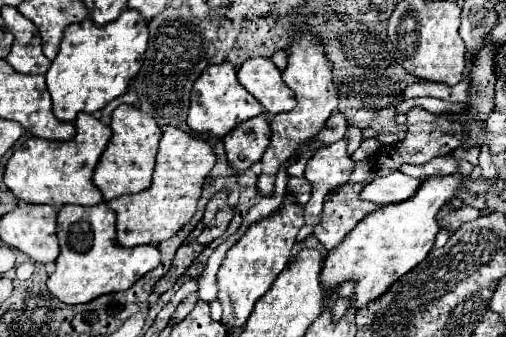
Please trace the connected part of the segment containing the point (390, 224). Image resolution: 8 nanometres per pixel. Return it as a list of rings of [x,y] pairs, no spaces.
[[[461,175],[425,179],[425,183],[411,199],[373,211],[371,215],[367,215],[367,219],[363,219],[363,223],[359,223],[347,235],[347,239],[343,239],[333,251],[327,253],[321,269],[321,281],[319,281],[325,295],[327,297],[337,295],[337,289],[343,281],[355,283],[355,291],[353,291],[355,301],[339,297],[331,307],[333,321],[339,321],[351,307],[357,311],[365,309],[371,301],[385,295],[391,283],[401,279],[405,273],[409,273],[429,255],[435,235],[439,233],[435,215],[439,213],[439,207],[451,201],[461,179],[463,179]]]

